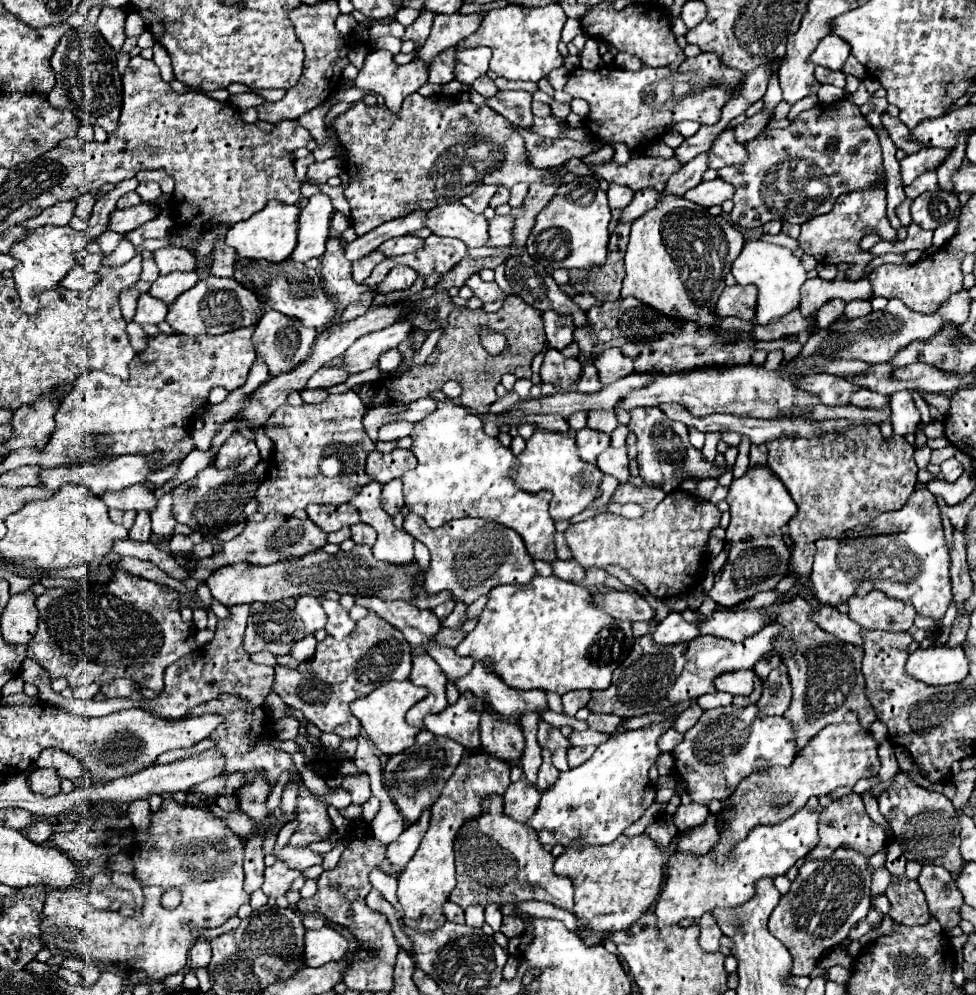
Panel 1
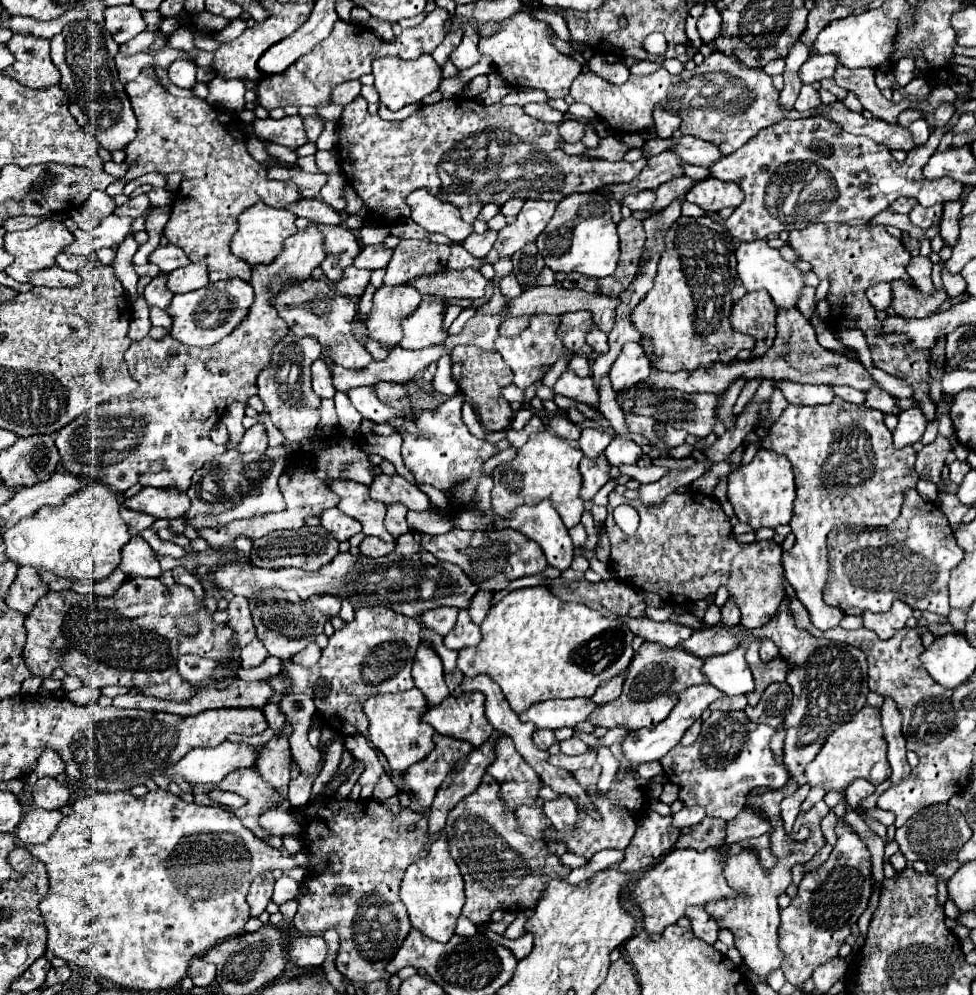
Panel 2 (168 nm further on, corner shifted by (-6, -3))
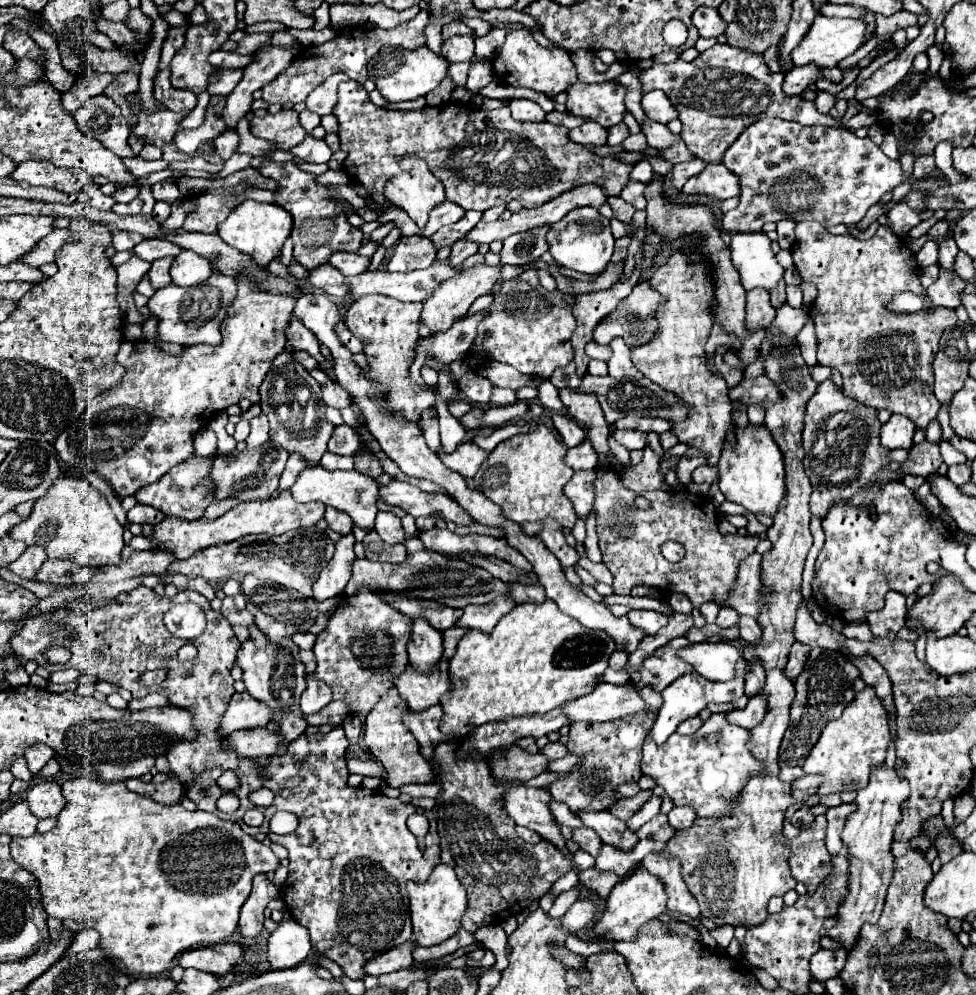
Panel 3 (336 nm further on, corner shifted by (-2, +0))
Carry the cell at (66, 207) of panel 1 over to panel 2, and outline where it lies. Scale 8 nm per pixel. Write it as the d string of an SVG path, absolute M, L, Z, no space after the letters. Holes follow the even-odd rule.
M14 217L4 223L4 229L6 231L24 231L24 229L30 229L30 227L42 223L42 221L46 221L46 219L44 217Z

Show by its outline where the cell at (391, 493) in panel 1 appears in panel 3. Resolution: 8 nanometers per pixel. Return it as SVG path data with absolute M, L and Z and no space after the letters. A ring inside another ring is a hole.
M378 512L374 530L376 530L378 536L380 536L384 542L388 542L388 544L404 542L404 528L402 528L400 518L398 518L396 514L390 514L390 512Z

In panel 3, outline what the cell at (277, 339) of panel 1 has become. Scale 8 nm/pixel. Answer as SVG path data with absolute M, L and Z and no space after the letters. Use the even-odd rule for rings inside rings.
M282 352L280 356L276 356L270 368L270 376L266 376L266 380L262 382L260 396L262 414L266 414L270 420L270 440L280 444L286 452L298 454L304 462L318 464L336 428L324 416L326 404L322 402L320 384L310 378L310 374L302 366L292 364L290 352Z

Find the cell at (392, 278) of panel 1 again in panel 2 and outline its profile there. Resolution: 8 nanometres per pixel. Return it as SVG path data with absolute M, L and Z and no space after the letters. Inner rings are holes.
M382 285L374 293L374 307L366 323L368 335L382 347L392 349L402 339L400 321L420 305L420 293L412 285Z

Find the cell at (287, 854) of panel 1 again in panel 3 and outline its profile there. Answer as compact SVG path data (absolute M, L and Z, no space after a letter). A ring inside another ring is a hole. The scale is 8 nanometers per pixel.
M74 778L62 784L62 794L68 800L68 806L60 812L56 826L46 832L46 834L34 834L28 838L20 838L14 836L10 842L10 850L12 850L12 858L26 868L28 872L32 872L40 884L40 894L42 894L42 904L44 910L48 912L48 916L60 918L60 920L76 920L76 922L84 922L88 918L96 918L96 930L100 932L100 948L106 952L108 958L116 958L126 966L126 972L138 978L150 978L150 976L160 976L164 972L170 970L172 960L194 946L206 946L206 944L218 944L224 942L226 938L230 938L236 928L238 928L238 914L242 904L248 900L250 890L252 890L252 878L258 874L268 874L274 872L280 866L280 860L274 856L274 852L256 842L252 836L244 834L242 828L238 824L232 822L224 822L214 814L206 814L202 810L198 812L188 812L182 806L174 806L174 808L166 808L164 804L158 804L154 800L146 800L144 796L138 796L134 792L130 792L124 782L98 782L92 778Z

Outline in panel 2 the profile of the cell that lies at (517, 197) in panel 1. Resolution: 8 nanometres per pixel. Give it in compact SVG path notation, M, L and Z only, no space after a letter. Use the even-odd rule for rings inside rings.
M514 197L514 199L510 199L510 201L506 201L504 205L502 205L502 209L500 209L500 213L502 215L518 215L520 213L520 209L522 209L522 199L520 197Z

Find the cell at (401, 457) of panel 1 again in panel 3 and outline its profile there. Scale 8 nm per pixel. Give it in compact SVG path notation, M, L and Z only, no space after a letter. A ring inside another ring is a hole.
M390 482L388 486L380 488L380 498L386 504L398 506L406 510L410 516L442 516L446 522L454 522L456 526L470 526L472 518L458 508L454 500L446 494L426 494L416 486L406 482Z

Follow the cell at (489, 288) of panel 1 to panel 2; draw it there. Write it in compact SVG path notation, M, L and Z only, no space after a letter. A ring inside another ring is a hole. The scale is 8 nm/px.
M464 269L464 271L442 271L438 275L422 277L410 281L422 295L442 295L450 297L466 297L466 299L482 299L486 293L488 281L478 269Z

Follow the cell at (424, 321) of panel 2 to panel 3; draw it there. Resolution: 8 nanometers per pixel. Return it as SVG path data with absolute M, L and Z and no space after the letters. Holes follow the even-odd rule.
M474 264L470 268L464 268L462 272L458 272L454 278L446 280L444 284L438 284L436 292L424 300L424 310L422 310L422 322L430 328L432 334L436 332L444 332L446 328L450 328L458 318L466 316L468 308L472 306L472 302L484 294L490 294L490 290L494 288L496 280L502 274L502 264L498 266L488 266L488 264Z

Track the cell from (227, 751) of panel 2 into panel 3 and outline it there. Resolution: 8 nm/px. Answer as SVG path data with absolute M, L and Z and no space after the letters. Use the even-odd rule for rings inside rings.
M254 728L232 732L226 742L232 746L232 752L240 756L264 756L264 754L270 756L276 754L278 746L282 744L282 736L278 730Z

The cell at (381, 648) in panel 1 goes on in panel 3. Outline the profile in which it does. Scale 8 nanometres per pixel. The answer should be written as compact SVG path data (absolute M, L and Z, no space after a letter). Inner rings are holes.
M360 588L338 604L328 626L316 636L316 678L324 680L332 688L334 698L344 698L358 710L356 716L364 720L382 692L394 688L392 676L402 672L408 662L406 642L410 638L410 626L412 620L408 616L382 602L370 590Z

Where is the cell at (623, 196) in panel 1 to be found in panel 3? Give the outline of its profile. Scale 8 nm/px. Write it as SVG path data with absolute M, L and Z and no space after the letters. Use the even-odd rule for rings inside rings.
M630 180L630 182L624 186L624 190L622 190L620 196L622 196L628 204L632 204L636 210L644 210L644 208L646 208L646 198L642 196L644 188L646 188L646 184L636 182L636 180Z

